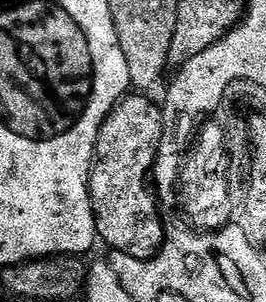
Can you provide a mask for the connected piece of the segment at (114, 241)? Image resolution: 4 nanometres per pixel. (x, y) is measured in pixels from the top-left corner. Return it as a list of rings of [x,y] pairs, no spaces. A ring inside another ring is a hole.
[[[139,92],[124,97],[114,106],[99,130],[95,145],[96,159],[91,168],[91,207],[95,213],[95,233],[102,245],[104,242],[112,246],[119,256],[127,260],[147,262],[157,257],[163,248],[165,231],[161,206],[149,181],[155,169],[155,157],[159,155],[162,135],[162,109]]]

